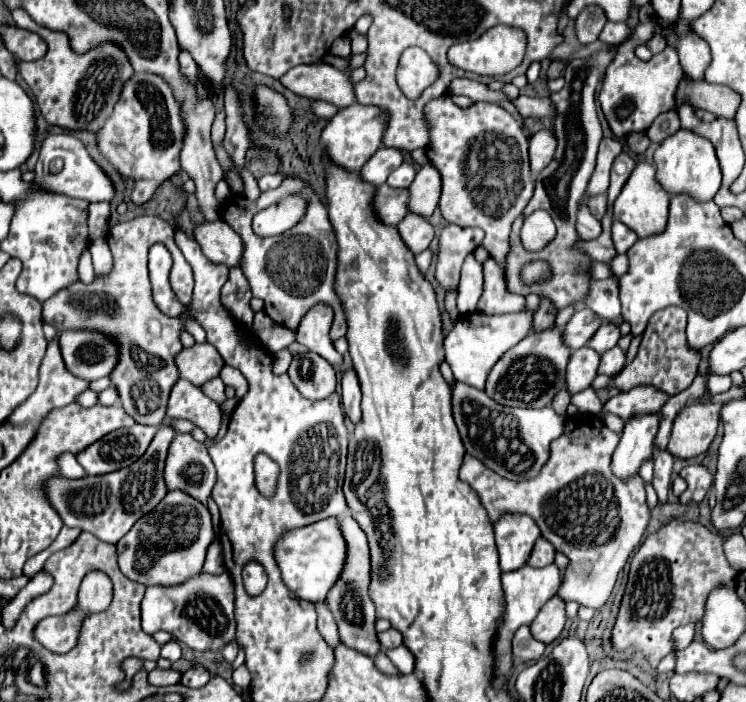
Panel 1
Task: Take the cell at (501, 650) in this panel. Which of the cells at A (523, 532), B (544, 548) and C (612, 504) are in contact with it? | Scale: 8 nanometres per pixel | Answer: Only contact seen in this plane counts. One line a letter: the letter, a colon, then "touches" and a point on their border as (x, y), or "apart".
A: touches (516, 569)
B: touches (540, 567)
C: touches (560, 585)

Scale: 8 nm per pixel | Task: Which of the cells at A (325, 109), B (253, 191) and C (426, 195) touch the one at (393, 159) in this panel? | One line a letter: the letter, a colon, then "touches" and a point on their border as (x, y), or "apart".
A: apart
B: apart
C: apart

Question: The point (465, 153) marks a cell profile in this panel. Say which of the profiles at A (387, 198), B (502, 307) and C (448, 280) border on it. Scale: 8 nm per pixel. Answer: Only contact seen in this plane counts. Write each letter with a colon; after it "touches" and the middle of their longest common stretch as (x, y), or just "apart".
A: apart
B: touches (496, 261)
C: touches (470, 226)

